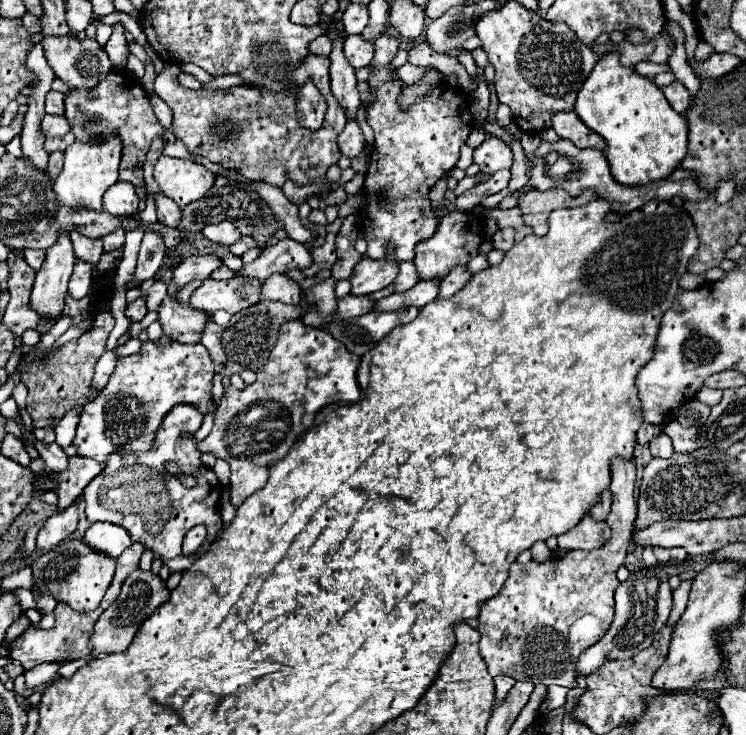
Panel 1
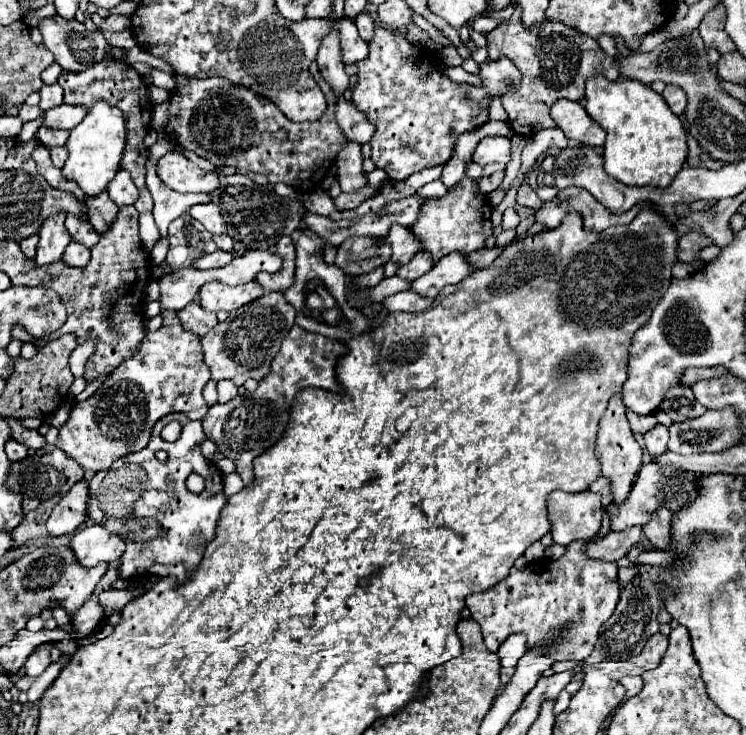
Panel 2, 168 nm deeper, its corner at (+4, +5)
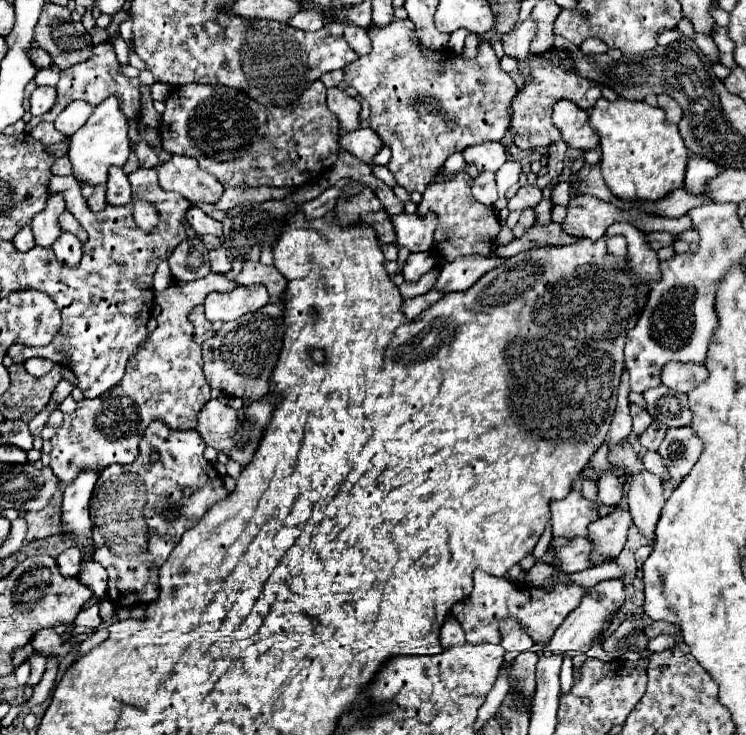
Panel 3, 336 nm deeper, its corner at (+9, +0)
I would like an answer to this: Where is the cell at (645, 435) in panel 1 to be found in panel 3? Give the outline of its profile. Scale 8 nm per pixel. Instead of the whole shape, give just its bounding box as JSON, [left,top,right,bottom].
[630,403,652,435]

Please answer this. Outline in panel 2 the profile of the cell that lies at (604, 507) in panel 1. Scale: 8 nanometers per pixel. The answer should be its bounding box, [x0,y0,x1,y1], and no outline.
[589,476,613,508]

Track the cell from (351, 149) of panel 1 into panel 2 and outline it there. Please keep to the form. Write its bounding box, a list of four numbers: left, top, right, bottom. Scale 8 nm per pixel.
[337,142,367,192]

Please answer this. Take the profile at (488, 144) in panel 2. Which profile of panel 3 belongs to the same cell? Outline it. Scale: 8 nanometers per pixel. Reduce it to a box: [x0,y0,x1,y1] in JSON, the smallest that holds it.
[462,141,508,173]

